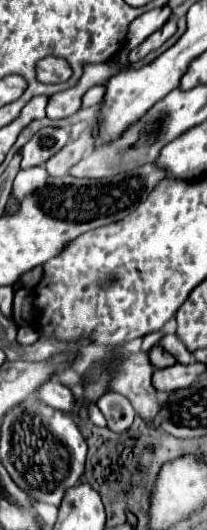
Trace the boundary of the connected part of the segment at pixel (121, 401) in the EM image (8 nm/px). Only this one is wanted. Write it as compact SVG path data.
M113 390L105 392L97 400L97 406L103 412L103 416L107 418L107 426L113 432L125 432L135 418L135 410L133 410L131 402Z

